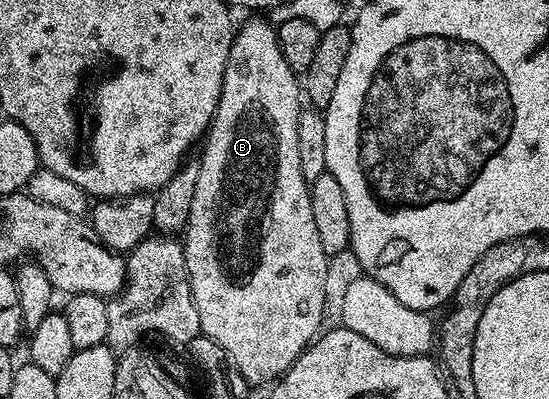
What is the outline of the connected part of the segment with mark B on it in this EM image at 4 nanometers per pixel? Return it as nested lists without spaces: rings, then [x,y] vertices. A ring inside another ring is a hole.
[[[248,17],[244,24],[232,36],[230,57],[226,61],[226,73],[222,81],[222,93],[212,118],[212,125],[206,132],[202,148],[204,152],[198,156],[200,168],[198,181],[194,185],[194,205],[190,205],[188,225],[182,232],[184,256],[190,289],[194,297],[194,305],[198,309],[200,330],[210,341],[220,347],[221,352],[236,366],[236,371],[248,383],[268,383],[280,378],[284,372],[292,368],[292,362],[301,355],[321,334],[320,322],[324,319],[324,302],[328,299],[328,263],[330,257],[322,249],[322,240],[318,238],[318,228],[314,226],[314,213],[310,209],[310,184],[302,177],[302,168],[298,166],[298,117],[302,110],[302,83],[297,72],[286,65],[286,57],[282,57],[282,45],[276,36],[276,27],[267,18]]]

